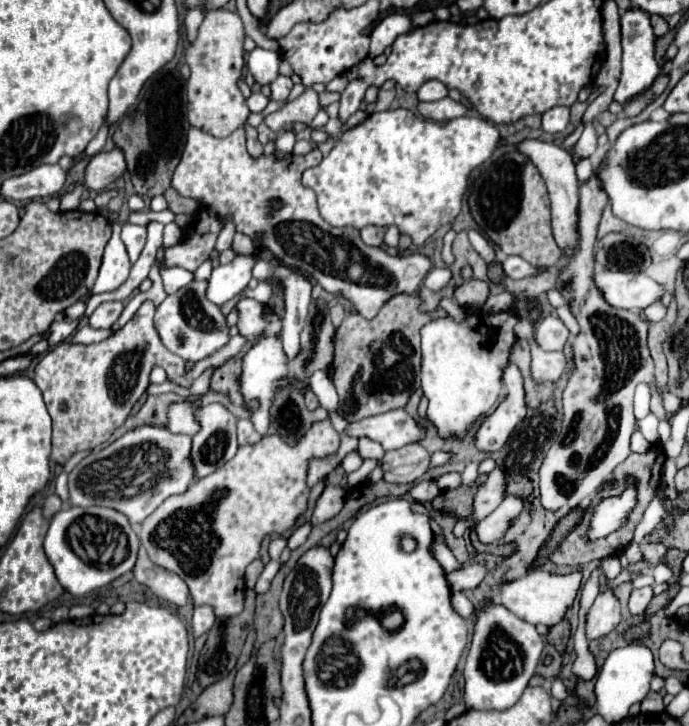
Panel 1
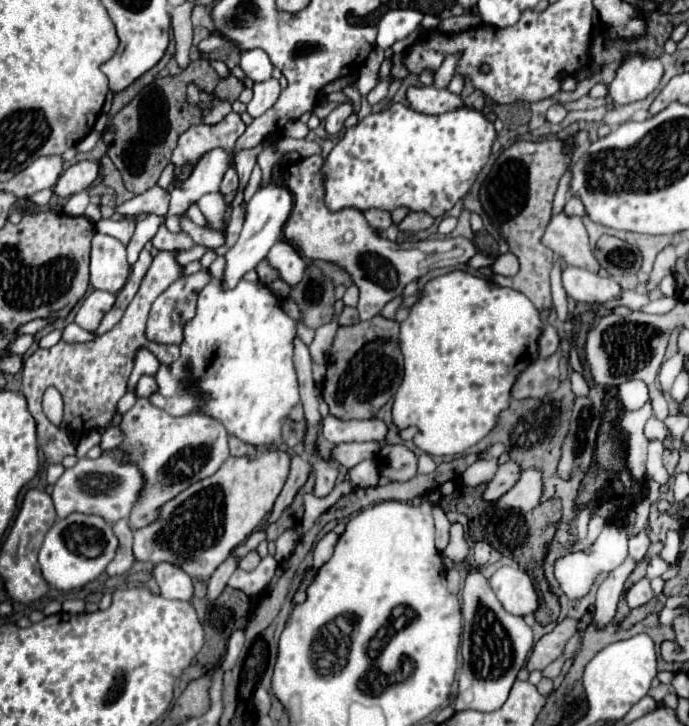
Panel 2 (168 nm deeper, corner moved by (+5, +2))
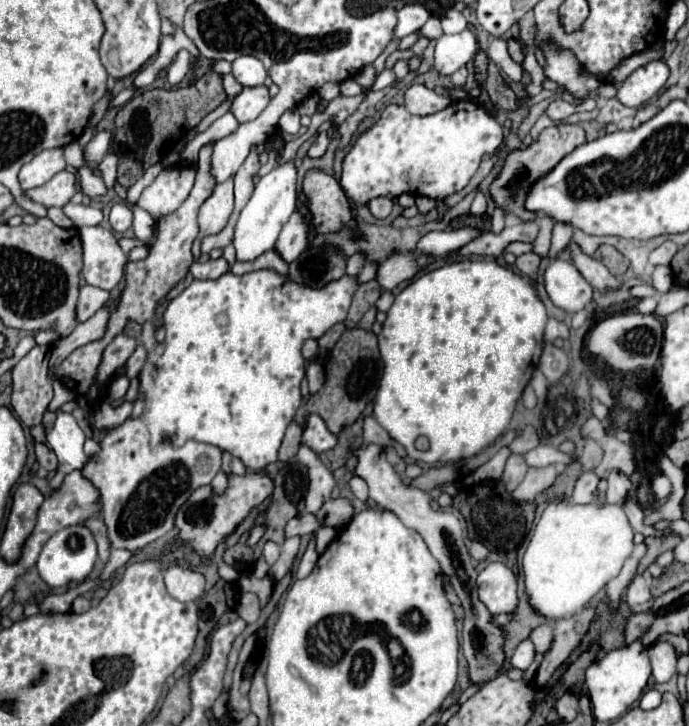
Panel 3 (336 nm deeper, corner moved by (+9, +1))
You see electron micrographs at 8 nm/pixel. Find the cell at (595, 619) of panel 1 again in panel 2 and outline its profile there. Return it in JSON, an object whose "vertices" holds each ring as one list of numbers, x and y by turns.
{"vertices":[[626,560,622,566,612,570,608,574,608,578,598,586,596,604,594,604,594,618,592,618,592,624,596,628,604,628,606,624,610,624,614,620,616,606,620,600,620,592,624,588,626,578,634,570,634,566,636,566,634,560]]}

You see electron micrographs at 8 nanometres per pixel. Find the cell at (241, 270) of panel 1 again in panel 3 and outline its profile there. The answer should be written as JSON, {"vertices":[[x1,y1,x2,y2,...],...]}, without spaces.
{"vertices":[[294,159,280,163,276,169,272,169,256,183,254,195,242,209,236,223,234,247,238,261,254,261,256,257,274,247,282,225,290,219,290,213,296,209,296,185,298,185,298,169,294,165]]}

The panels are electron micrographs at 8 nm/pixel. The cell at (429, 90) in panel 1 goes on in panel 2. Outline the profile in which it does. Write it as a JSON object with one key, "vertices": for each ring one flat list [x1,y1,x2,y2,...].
{"vertices":[[448,56,444,60,444,64,438,68,438,72,434,74,434,88,446,88,454,76,454,68,456,68,456,60,458,56]]}

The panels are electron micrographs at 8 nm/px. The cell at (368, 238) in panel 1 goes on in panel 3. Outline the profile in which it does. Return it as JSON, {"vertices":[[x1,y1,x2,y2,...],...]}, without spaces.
{"vertices":[[376,197,376,199,372,199,370,203,368,203,368,209,372,211,372,215,374,217,378,217,378,219,386,219,388,215,390,215,390,211,392,211,392,199,388,199,388,197]]}

